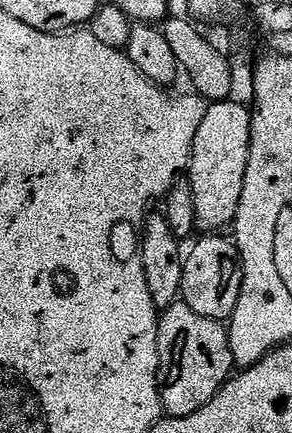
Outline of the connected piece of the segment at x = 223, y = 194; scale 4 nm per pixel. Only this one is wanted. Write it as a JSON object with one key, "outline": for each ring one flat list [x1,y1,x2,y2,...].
{"outline":[[236,101,211,103,194,135,192,159,188,162,186,177,194,192,196,229,200,232,220,232,223,226,231,227,242,200,252,135,252,112,245,103,243,106]]}

